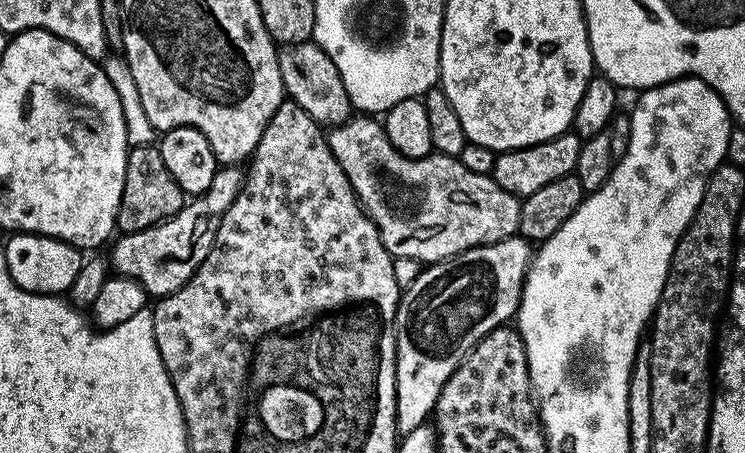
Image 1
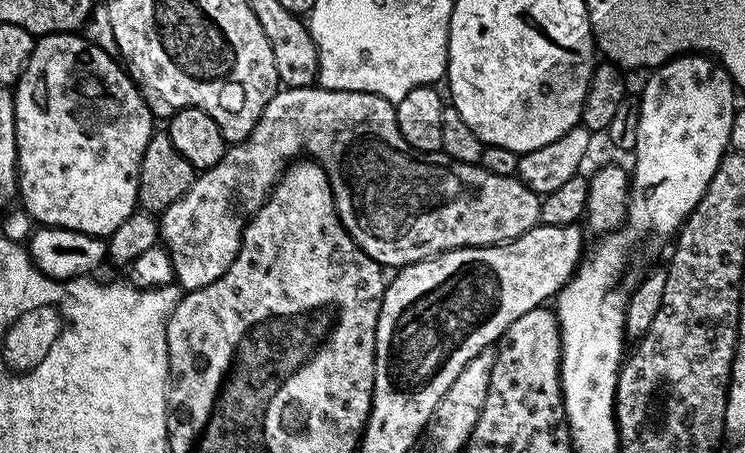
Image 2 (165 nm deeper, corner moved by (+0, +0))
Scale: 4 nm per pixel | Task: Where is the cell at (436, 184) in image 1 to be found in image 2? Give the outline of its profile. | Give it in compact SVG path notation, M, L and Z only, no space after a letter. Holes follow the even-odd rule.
M319 86L311 88L284 88L277 91L276 95L270 98L266 110L262 110L262 118L254 126L252 133L244 140L241 140L240 143L231 145L225 151L224 157L215 166L203 169L190 186L190 190L186 190L186 194L182 194L182 198L178 198L178 202L174 202L159 217L159 239L162 241L163 247L167 249L173 266L175 283L181 289L191 290L193 288L201 288L202 286L210 286L210 282L222 278L222 274L226 274L226 270L230 270L230 262L234 262L234 258L240 249L240 239L244 233L244 227L256 215L257 210L264 205L264 201L267 200L272 187L280 179L281 172L301 154L323 166L332 187L340 221L345 230L350 234L350 238L354 238L354 242L367 256L374 258L381 266L387 266L389 269L392 267L392 270L399 270L404 265L413 264L419 260L427 260L430 256L439 256L441 252L449 252L451 248L483 248L489 244L503 244L510 240L517 240L523 232L529 232L531 228L540 224L541 197L534 190L527 188L516 176L498 178L498 174L490 174L485 168L481 168L479 164L460 164L458 161L444 155L441 151L419 152L411 148L406 142L406 138L402 138L402 134L398 130L396 105L393 101L369 92L330 90L329 88L321 88Z

